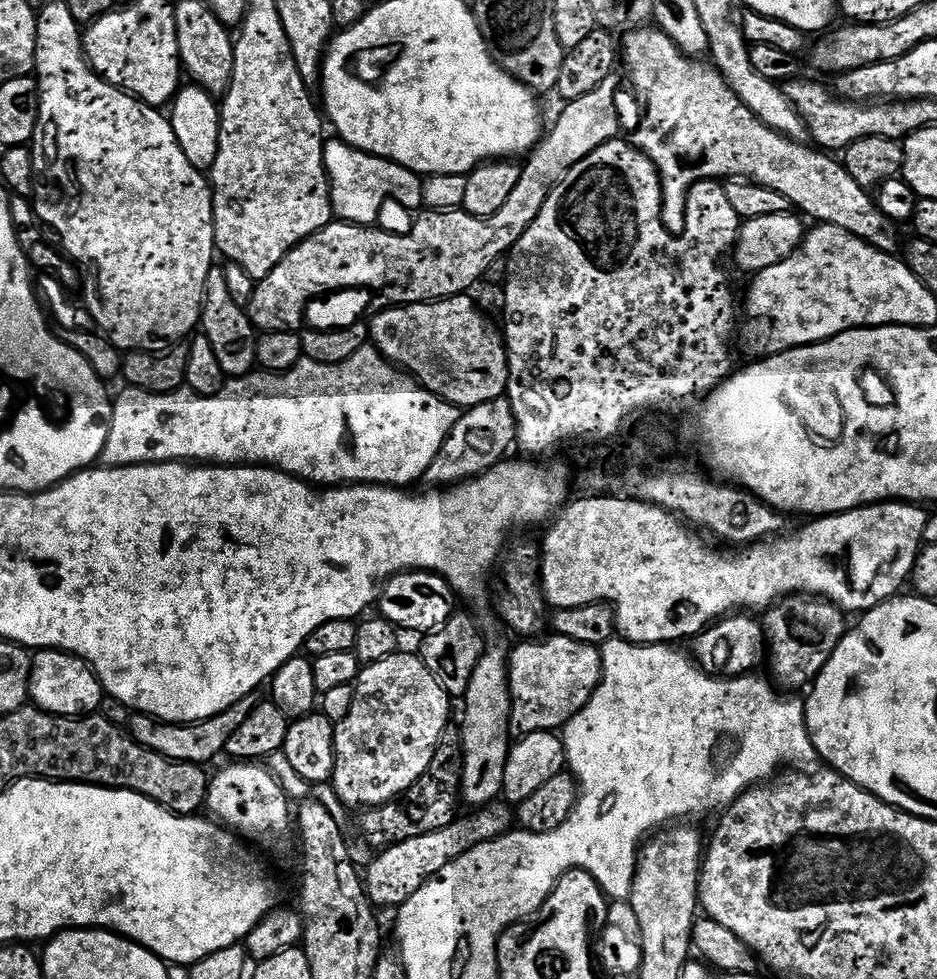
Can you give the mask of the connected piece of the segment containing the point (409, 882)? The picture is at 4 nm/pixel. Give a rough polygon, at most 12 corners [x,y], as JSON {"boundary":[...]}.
{"boundary":[[507,803],[392,844],[363,873],[373,905],[395,910],[442,866],[508,836]]}

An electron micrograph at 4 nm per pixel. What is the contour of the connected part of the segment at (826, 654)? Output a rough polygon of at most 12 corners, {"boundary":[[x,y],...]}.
{"boundary":[[819,596],[762,616],[766,664],[784,690],[807,689],[846,631]]}

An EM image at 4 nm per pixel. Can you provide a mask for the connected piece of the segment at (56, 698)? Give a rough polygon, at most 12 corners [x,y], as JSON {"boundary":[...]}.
{"boundary":[[32,656],[28,695],[52,716],[90,716],[106,700],[88,663]]}

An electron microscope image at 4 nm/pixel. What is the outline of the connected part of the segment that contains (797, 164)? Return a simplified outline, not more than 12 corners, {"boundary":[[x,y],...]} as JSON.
{"boundary":[[629,31],[660,217],[703,180],[761,184],[809,221],[897,251],[873,193],[768,128],[711,63]]}

